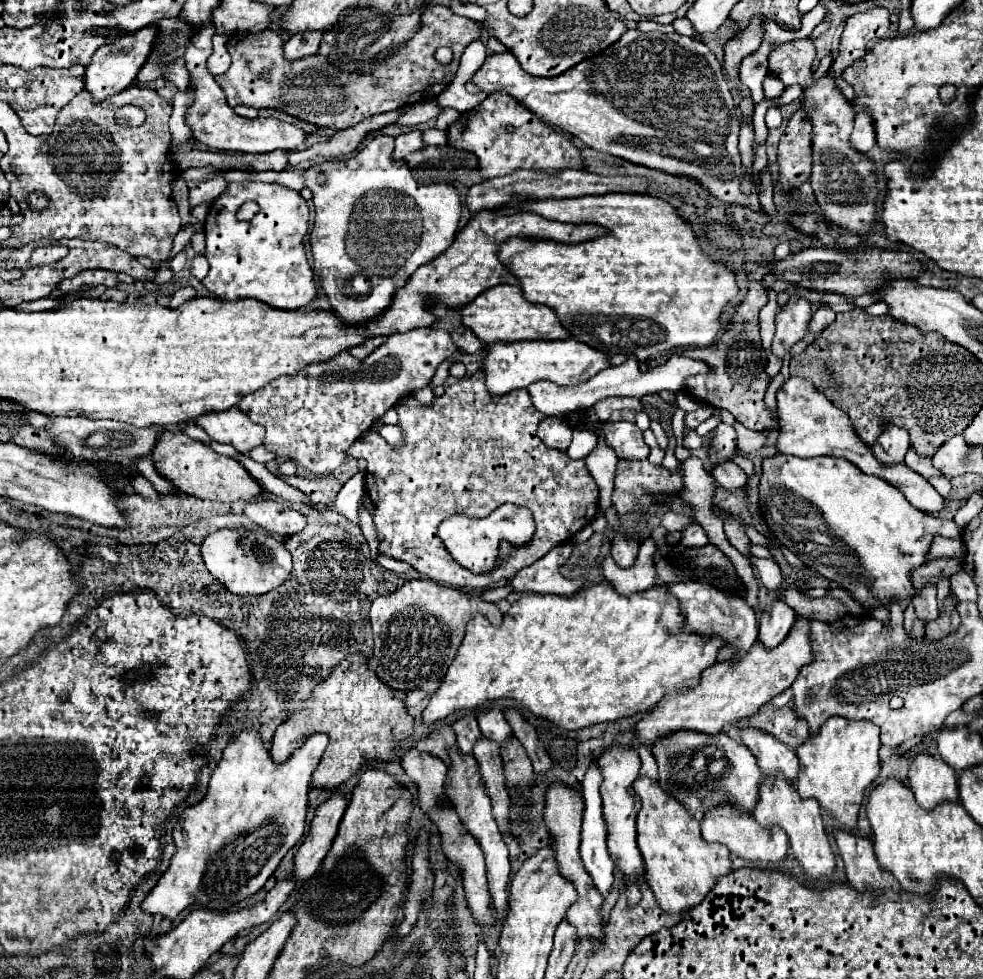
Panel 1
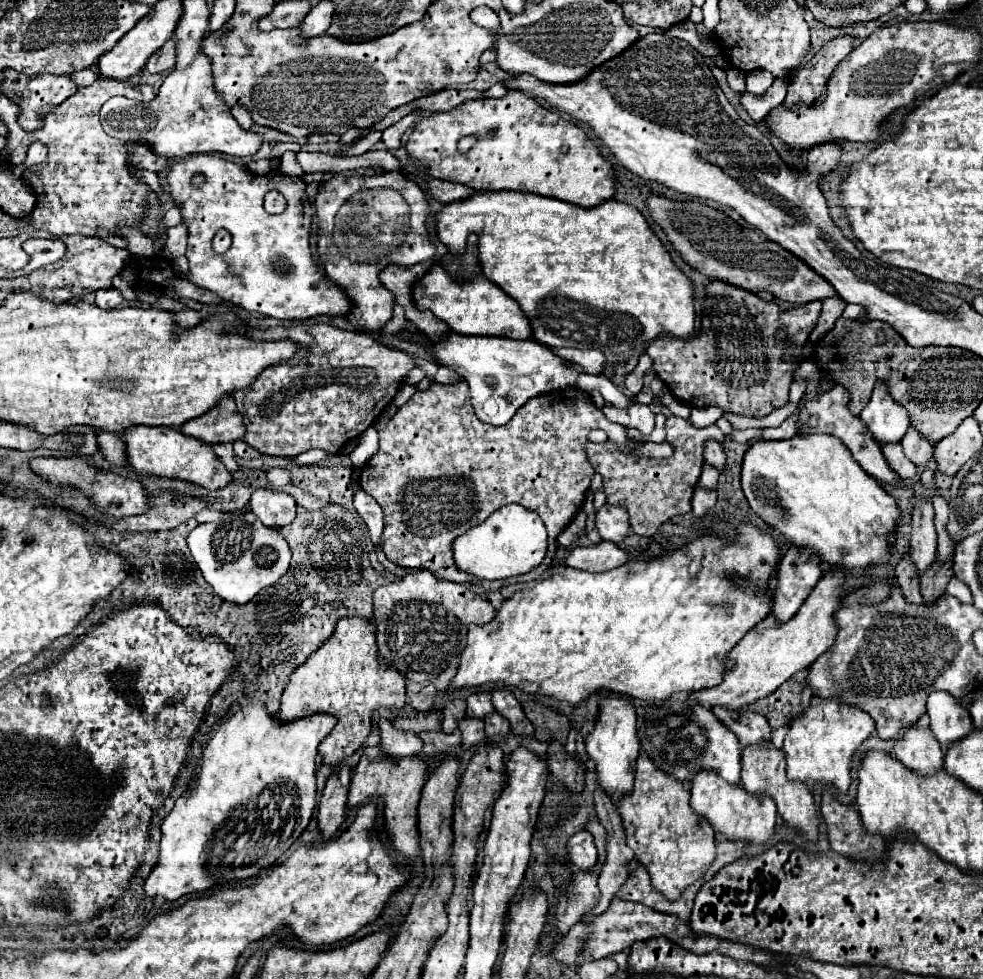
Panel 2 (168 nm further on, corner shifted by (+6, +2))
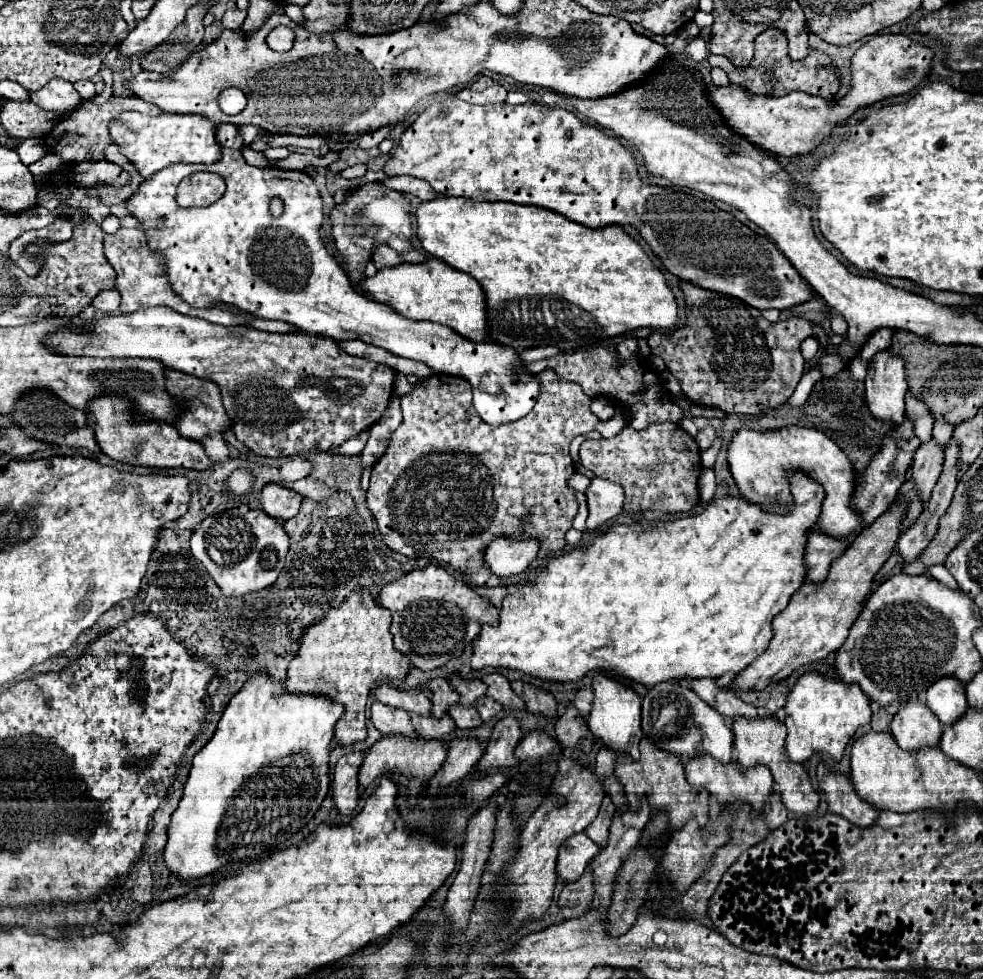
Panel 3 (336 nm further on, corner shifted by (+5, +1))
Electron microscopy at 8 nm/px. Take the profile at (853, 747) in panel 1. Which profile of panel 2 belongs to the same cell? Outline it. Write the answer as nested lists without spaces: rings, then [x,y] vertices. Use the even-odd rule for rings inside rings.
[[[812,698],[810,706],[804,708],[790,724],[784,738],[786,772],[790,780],[800,782],[826,782],[846,794],[850,786],[850,764],[854,750],[874,732],[874,720],[860,708],[848,706],[838,698]]]

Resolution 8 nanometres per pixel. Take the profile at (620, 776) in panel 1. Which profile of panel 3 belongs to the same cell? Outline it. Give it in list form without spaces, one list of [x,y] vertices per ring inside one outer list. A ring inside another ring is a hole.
[[[595,675],[593,693],[595,693],[593,709],[587,719],[587,727],[593,733],[593,737],[599,739],[601,745],[607,747],[611,753],[629,755],[633,761],[639,761],[639,741],[641,741],[641,699],[639,695],[633,689],[605,675]]]

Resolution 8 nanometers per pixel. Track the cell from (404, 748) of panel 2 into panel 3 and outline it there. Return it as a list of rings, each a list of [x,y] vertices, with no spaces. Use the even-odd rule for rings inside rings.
[[[375,701],[371,705],[371,721],[383,735],[403,735],[409,739],[417,739],[411,719],[403,709],[393,709],[381,705],[381,701]]]

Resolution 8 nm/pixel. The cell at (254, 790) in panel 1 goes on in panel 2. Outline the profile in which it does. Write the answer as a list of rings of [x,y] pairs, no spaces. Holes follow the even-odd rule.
[[[242,698],[236,704],[230,706],[230,710],[226,712],[226,716],[216,722],[202,738],[202,760],[198,764],[198,768],[194,770],[194,776],[190,780],[188,792],[176,800],[172,812],[166,816],[166,820],[162,822],[162,840],[160,840],[160,856],[158,862],[154,864],[154,870],[150,872],[150,876],[146,878],[144,890],[148,896],[162,896],[166,900],[176,900],[184,894],[192,894],[192,892],[212,892],[218,890],[220,886],[226,886],[234,880],[244,880],[250,878],[254,874],[258,874],[262,868],[272,866],[280,856],[284,856],[288,852],[288,848],[298,840],[298,836],[306,830],[308,822],[312,820],[314,808],[316,808],[316,756],[318,756],[318,744],[330,734],[330,730],[336,726],[336,718],[332,714],[308,714],[290,722],[278,722],[276,716],[268,714],[266,704],[260,700],[248,700]]]

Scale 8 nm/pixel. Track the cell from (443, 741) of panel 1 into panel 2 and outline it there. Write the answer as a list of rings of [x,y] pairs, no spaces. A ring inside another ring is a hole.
[[[416,712],[414,716],[396,716],[394,726],[406,732],[424,732],[424,730],[440,730],[442,714],[440,712]]]

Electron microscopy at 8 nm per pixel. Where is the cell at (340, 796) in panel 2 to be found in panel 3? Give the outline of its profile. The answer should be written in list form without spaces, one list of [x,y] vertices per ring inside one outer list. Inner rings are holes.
[[[349,753],[341,757],[333,771],[333,803],[341,817],[351,815],[359,801],[357,771],[363,761],[361,753]]]

